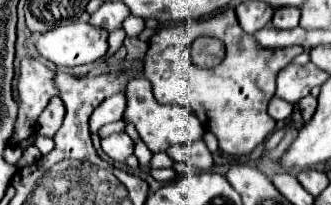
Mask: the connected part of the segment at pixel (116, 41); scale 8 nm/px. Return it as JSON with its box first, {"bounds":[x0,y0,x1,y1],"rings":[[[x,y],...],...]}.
{"bounds":[103,29,125,59],"rings":[[[123,29],[109,33],[109,49],[107,49],[107,53],[103,55],[103,59],[109,59],[111,55],[115,55],[115,53],[121,49],[123,39],[125,39],[125,31],[123,31]]]}

